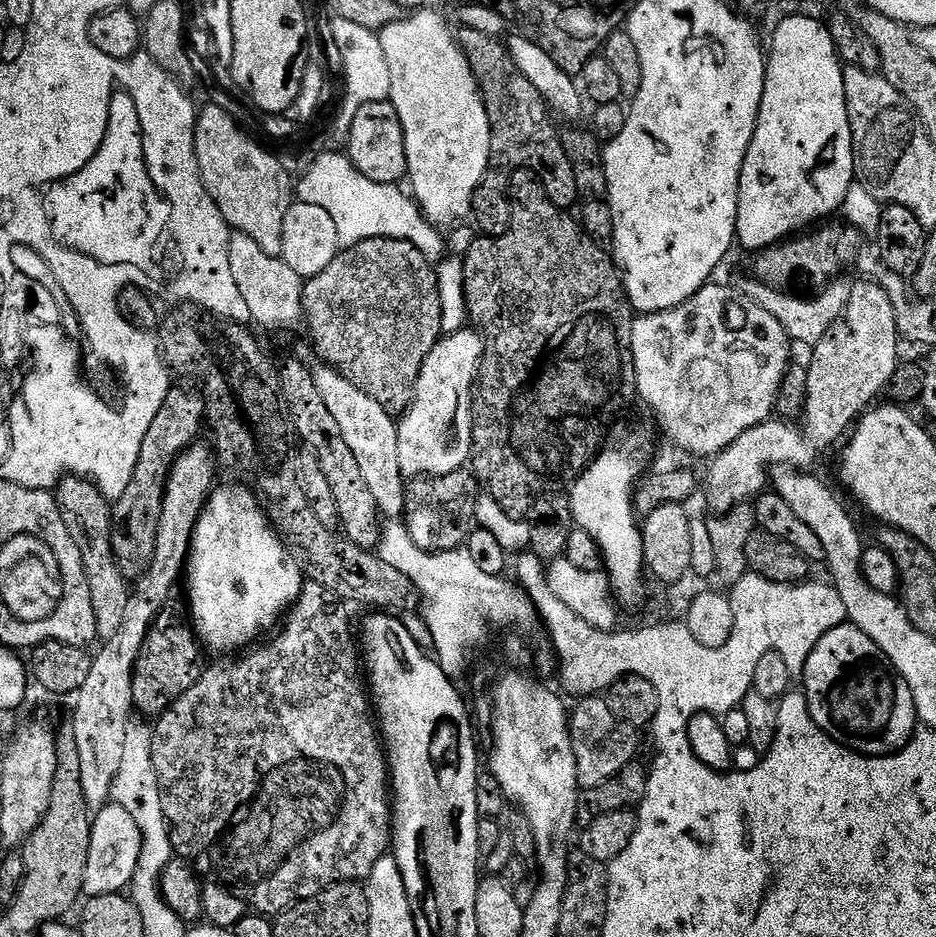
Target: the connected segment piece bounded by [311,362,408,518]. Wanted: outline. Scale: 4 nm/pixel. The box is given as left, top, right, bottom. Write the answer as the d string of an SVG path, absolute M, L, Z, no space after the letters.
M324 362L318 364L311 367L311 377L314 378L315 386L322 394L323 400L341 423L353 451L356 451L361 459L362 466L366 469L366 482L374 489L381 513L388 518L401 517L408 504L408 490L401 462L399 425L393 413L349 380L339 369Z

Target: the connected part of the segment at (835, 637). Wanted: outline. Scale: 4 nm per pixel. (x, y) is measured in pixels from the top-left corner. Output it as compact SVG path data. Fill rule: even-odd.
M851 622L842 623L822 637L816 648L806 657L808 684L812 688L816 688L820 684L826 685L821 688L820 696L824 700L829 700L828 712L834 719L840 721L840 728L849 736L849 738L847 737L849 741L857 738L858 730L863 730L868 736L880 734L881 744L888 747L885 749L900 750L905 747L906 740L905 737L896 736L896 728L903 722L904 714L917 713L918 693L913 688L912 683L900 673L895 662L882 653L882 648L878 642L872 640L862 629L857 628ZM846 672L852 680L847 680L844 677ZM834 683L836 683L836 692L830 687Z

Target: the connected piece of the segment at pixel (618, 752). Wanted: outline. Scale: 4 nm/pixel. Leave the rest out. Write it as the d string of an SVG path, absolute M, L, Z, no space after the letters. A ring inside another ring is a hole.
M603 695L585 696L579 701L580 704L574 708L573 727L574 739L577 745L577 759L580 761L580 774L585 781L603 782L614 778L629 764L637 759L636 751L640 748L640 736L637 725L628 723L627 719L611 703L604 701Z

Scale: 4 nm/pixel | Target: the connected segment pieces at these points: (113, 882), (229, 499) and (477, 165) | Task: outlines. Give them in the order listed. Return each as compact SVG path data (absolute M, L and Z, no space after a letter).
M109 802L95 816L96 821L90 824L90 854L84 875L83 895L88 898L123 893L131 885L143 848L142 830L124 805Z
M217 487L200 516L188 553L186 580L188 576L190 618L199 639L216 652L232 652L247 644L255 645L263 632L271 633L281 623L282 617L300 599L306 587L304 572L292 557L293 549L284 545L285 537L274 527L269 513L260 509L257 493L253 492L248 488Z
M413 11L386 26L379 35L382 46L394 61L394 68L398 73L394 103L400 120L404 123L408 176L412 180L410 192L424 217L433 226L441 226L440 224L456 224L459 220L466 219L472 212L472 203L477 203L480 191L478 181L488 160L490 119L486 114L486 106L477 95L476 84L469 75L468 65L457 51L461 45L453 29L448 29L442 13L428 11Z

